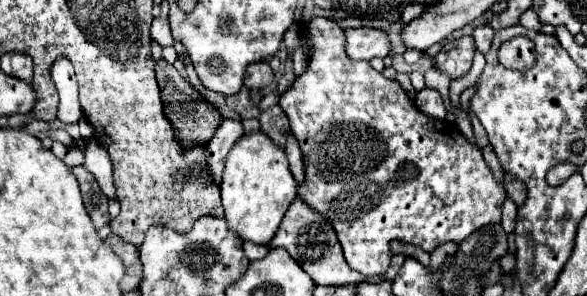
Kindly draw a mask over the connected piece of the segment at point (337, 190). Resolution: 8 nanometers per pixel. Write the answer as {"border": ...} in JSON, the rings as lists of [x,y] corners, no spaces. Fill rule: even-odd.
{"border":[[[312,19],[308,25],[306,25],[306,37],[308,41],[312,43],[312,55],[310,55],[310,61],[308,61],[308,69],[304,75],[296,77],[296,81],[292,83],[290,89],[286,89],[286,93],[282,93],[280,97],[280,107],[284,109],[284,113],[288,115],[290,119],[290,125],[292,125],[292,133],[294,137],[298,139],[300,143],[300,149],[304,153],[304,165],[306,165],[306,181],[298,187],[298,195],[302,195],[302,199],[314,207],[320,215],[324,215],[338,239],[340,239],[340,245],[344,249],[344,257],[346,257],[346,263],[354,269],[354,271],[360,271],[364,277],[368,279],[374,279],[374,277],[380,277],[388,267],[390,267],[390,259],[392,259],[392,251],[390,251],[390,241],[398,239],[402,243],[410,243],[410,245],[416,245],[428,253],[432,253],[438,245],[446,243],[446,241],[454,241],[454,243],[462,243],[462,239],[466,239],[470,233],[474,233],[476,229],[480,227],[486,227],[486,225],[492,225],[492,223],[498,223],[500,221],[500,209],[502,209],[502,203],[506,199],[506,191],[502,189],[502,185],[494,179],[490,167],[486,165],[480,149],[472,143],[468,143],[464,139],[464,135],[458,131],[458,127],[450,121],[438,121],[438,119],[430,119],[428,115],[424,115],[422,111],[418,111],[414,107],[414,103],[410,101],[408,93],[398,85],[398,81],[394,79],[386,79],[382,73],[374,71],[372,65],[368,61],[352,61],[346,51],[344,51],[344,31],[338,27],[338,23],[330,21],[330,19]],[[396,175],[396,185],[390,183],[390,179]]]}

